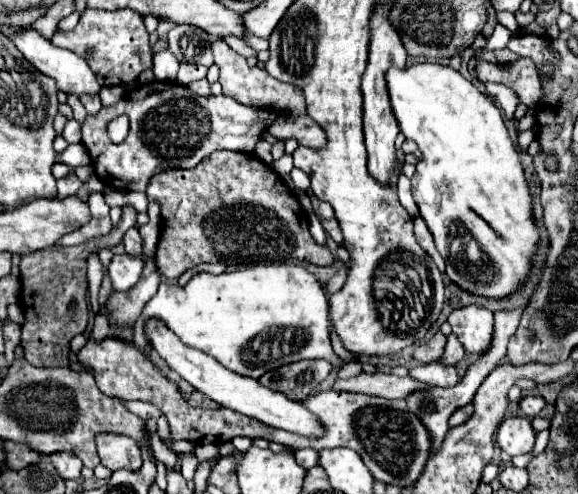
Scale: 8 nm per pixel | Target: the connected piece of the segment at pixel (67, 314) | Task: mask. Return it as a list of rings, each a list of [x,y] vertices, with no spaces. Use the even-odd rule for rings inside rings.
[[[126,206],[120,222],[102,238],[86,242],[86,246],[68,246],[66,256],[22,256],[20,262],[20,280],[22,280],[22,298],[20,306],[24,310],[26,322],[22,326],[22,348],[24,358],[34,366],[68,366],[70,340],[76,334],[82,334],[88,324],[88,256],[100,252],[102,248],[112,248],[122,242],[122,236],[128,228],[136,224],[134,208]]]

